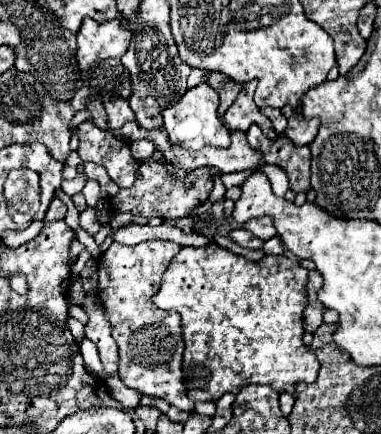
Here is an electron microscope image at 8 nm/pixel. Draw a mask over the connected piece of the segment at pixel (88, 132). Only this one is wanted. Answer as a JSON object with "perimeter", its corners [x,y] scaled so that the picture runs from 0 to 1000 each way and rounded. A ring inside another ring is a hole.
{"perimeter":[[[239,276],[202,295],[207,309],[207,364],[218,373],[249,373],[270,382],[315,433],[349,429],[365,373],[349,364],[339,332],[302,318],[286,304],[260,300]]]}

